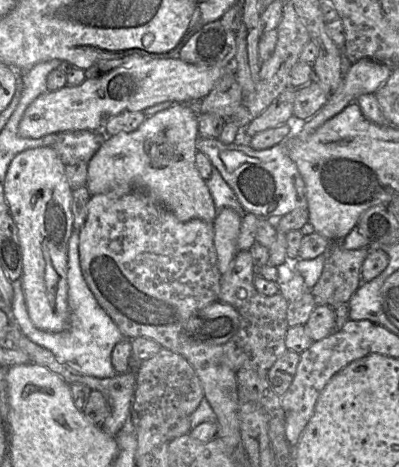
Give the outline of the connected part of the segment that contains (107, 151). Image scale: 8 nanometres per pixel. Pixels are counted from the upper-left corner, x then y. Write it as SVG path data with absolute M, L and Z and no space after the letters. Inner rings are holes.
M173 104L146 117L131 133L107 136L88 162L86 187L90 194L124 195L140 190L151 195L182 222L200 219L213 223L219 210L195 164L198 117L199 114L188 105Z

